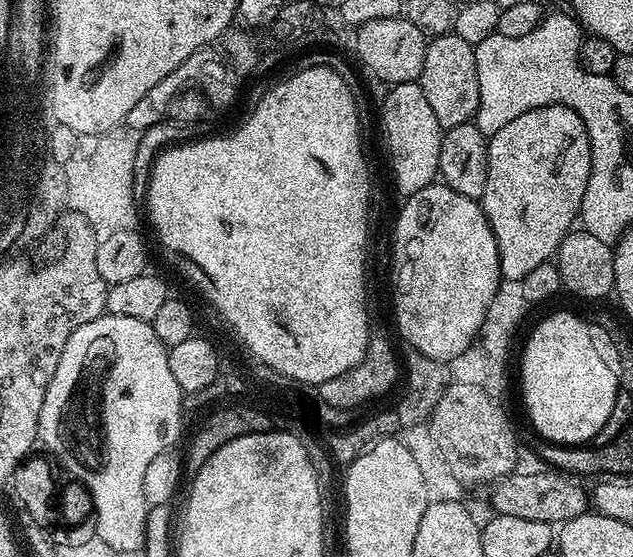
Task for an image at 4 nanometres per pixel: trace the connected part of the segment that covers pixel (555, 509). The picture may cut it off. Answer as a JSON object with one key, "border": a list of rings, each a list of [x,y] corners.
{"border":[[[513,472],[507,475],[505,478],[499,479],[497,482],[493,483],[492,491],[490,494],[490,502],[494,505],[492,508],[494,514],[507,514],[508,516],[520,516],[520,520],[540,520],[541,522],[549,522],[551,524],[561,524],[572,520],[576,516],[587,513],[588,510],[588,490],[585,490],[582,486],[577,486],[575,479],[573,477],[567,476],[562,472],[550,472],[554,474],[520,474],[521,472]]]}

